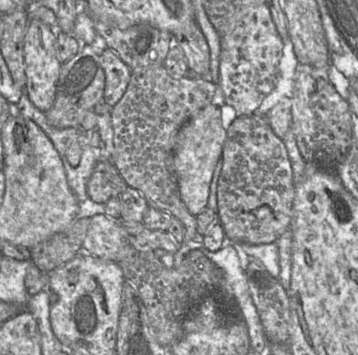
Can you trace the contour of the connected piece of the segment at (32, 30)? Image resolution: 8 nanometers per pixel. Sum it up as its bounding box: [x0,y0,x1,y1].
[24,19,62,112]

